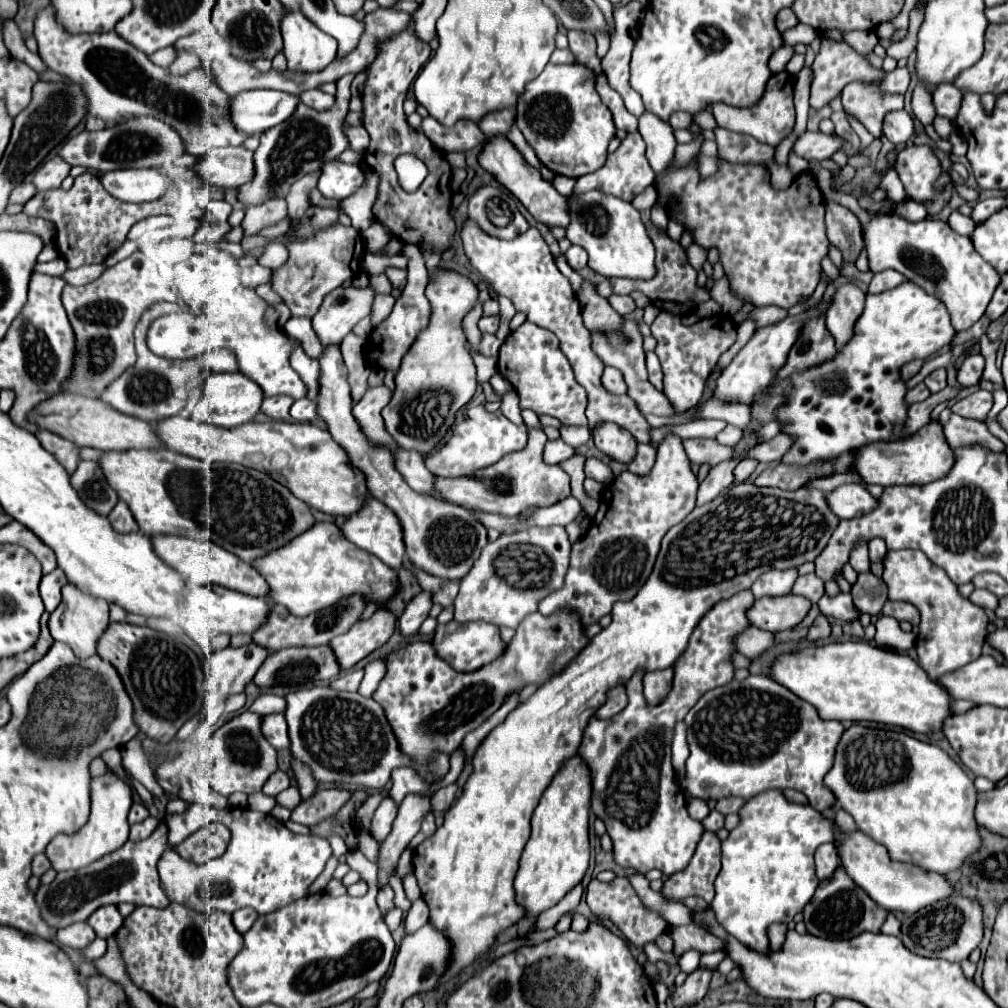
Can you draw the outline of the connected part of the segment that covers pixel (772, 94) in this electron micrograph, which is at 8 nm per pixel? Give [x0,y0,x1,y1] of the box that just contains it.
[712,72,796,146]

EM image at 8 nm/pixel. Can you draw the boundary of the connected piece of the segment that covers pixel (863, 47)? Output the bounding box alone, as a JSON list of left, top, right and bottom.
[844,30,878,56]

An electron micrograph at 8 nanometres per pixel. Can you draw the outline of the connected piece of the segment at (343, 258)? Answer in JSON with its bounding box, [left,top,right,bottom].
[272,224,364,318]

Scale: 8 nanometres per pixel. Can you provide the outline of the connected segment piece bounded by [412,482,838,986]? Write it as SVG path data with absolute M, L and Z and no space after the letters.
M740 482L724 490L708 506L696 506L688 518L672 526L662 540L656 564L646 584L628 602L616 602L612 622L596 634L580 654L566 664L564 670L546 680L524 704L514 708L502 724L498 724L480 744L472 760L472 774L464 784L462 796L450 806L442 828L422 842L412 856L412 868L422 888L422 898L430 908L430 924L450 942L448 968L440 984L446 984L484 956L496 942L498 934L514 926L524 914L524 906L516 902L514 876L524 844L530 838L530 816L552 776L568 756L578 752L584 730L596 710L606 704L608 690L622 686L637 670L646 672L670 668L688 648L688 640L708 610L720 600L728 600L742 590L750 590L756 578L768 570L788 570L804 562L812 562L828 544L838 520L834 518L826 494L822 490L798 488L794 492L780 488L758 488L752 482Z

